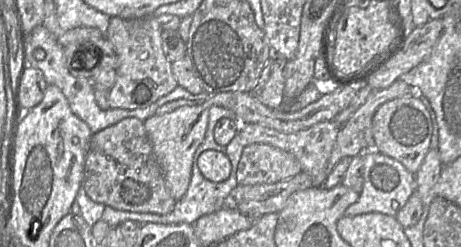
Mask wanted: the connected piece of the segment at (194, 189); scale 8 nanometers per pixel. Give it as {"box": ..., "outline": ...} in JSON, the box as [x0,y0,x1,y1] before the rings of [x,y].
{"box":[101,157,238,228],"outline":[[[193,157],[193,165],[192,165],[191,180],[190,180],[189,187],[186,193],[184,194],[184,196],[176,202],[172,212],[168,214],[160,215],[155,213],[138,213],[138,212],[122,211],[106,206],[102,213],[101,220],[106,222],[111,228],[118,227],[121,223],[125,222],[125,219],[135,221],[139,224],[146,224],[146,223],[194,224],[200,217],[224,208],[224,204],[223,204],[224,199],[238,185],[236,175],[235,175],[235,168],[236,166],[233,166],[233,163],[231,163],[231,174],[226,181],[219,182],[219,183],[211,182],[206,178],[204,178],[204,176],[200,172],[198,168],[198,158],[195,163],[195,159]]]}

